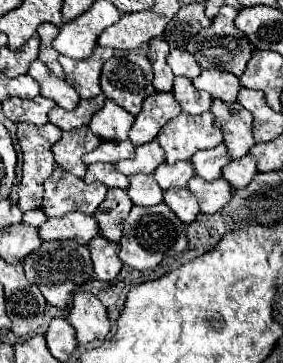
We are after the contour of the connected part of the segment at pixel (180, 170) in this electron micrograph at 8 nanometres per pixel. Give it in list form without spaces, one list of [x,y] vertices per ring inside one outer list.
[[[163,162],[161,166],[157,166],[157,170],[153,172],[157,184],[163,190],[169,188],[185,188],[189,178],[193,176],[193,166],[191,162],[177,162],[177,164],[167,164]]]

